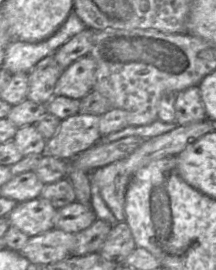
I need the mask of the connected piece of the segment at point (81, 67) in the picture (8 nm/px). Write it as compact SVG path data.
M84 56L63 70L55 87L55 95L81 100L94 90L97 63Z

